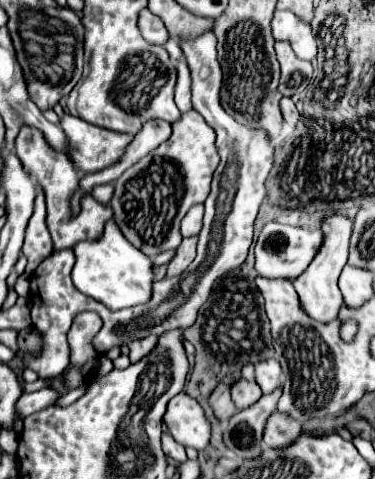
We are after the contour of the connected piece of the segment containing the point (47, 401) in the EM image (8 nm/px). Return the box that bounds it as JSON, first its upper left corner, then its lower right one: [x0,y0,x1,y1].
[18,388,62,416]

